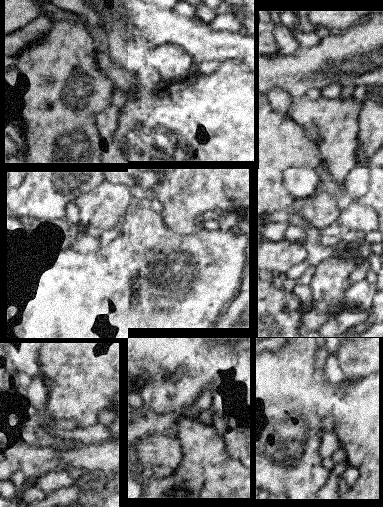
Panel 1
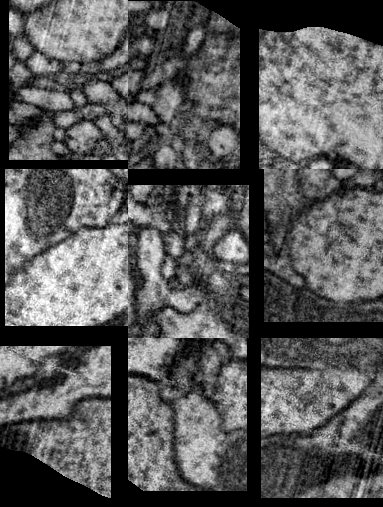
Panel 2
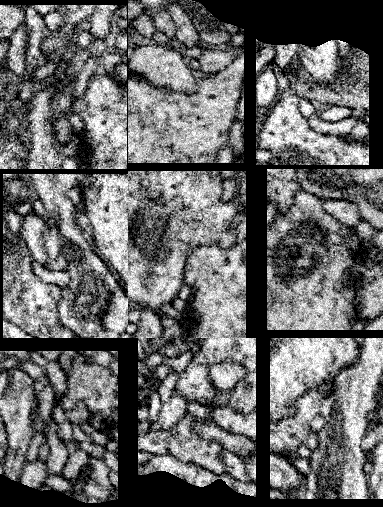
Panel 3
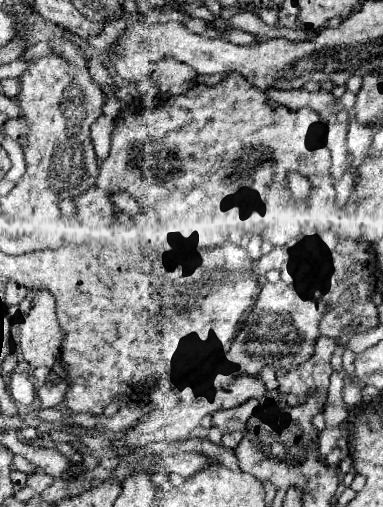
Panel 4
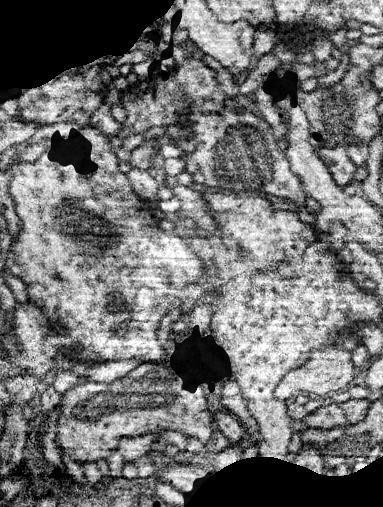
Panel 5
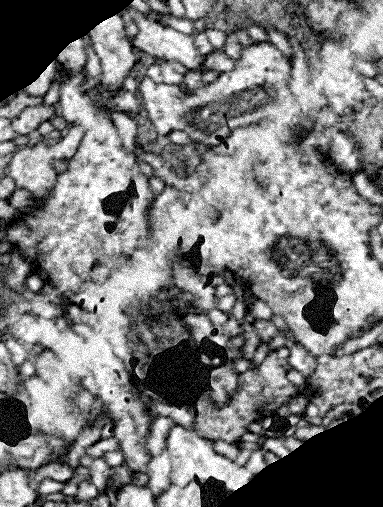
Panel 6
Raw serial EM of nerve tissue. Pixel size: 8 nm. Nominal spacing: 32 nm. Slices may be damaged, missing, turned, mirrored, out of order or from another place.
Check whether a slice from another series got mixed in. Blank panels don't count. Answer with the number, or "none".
2

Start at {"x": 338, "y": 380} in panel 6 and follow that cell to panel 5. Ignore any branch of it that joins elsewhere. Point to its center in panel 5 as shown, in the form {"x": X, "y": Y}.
{"x": 70, "y": 98}

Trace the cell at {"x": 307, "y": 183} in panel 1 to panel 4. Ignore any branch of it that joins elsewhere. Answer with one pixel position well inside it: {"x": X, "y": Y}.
{"x": 299, "y": 188}

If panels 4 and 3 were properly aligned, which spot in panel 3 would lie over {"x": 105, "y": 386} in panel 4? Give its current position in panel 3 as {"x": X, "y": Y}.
{"x": 101, "y": 122}

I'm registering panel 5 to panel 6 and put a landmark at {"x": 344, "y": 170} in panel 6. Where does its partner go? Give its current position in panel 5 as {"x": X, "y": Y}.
{"x": 35, "y": 307}

